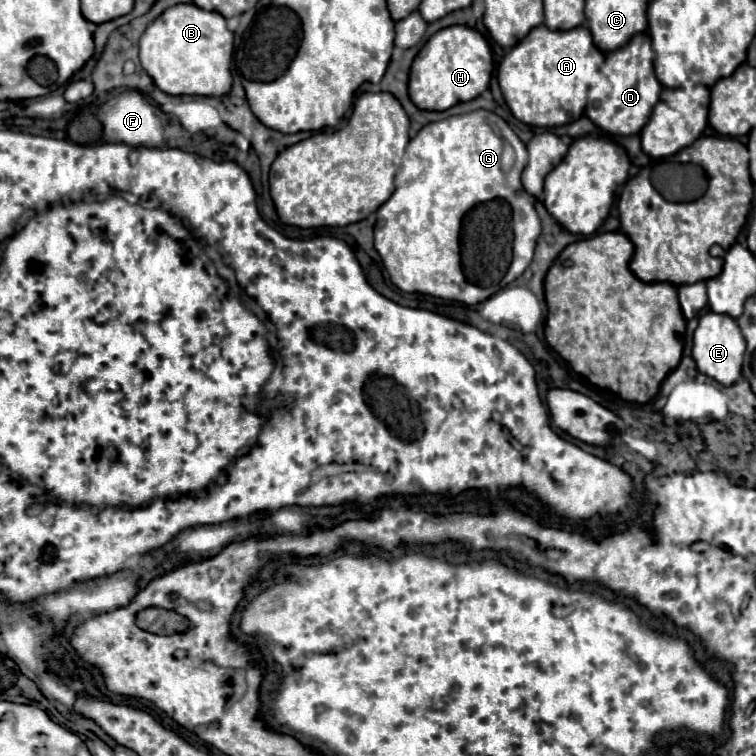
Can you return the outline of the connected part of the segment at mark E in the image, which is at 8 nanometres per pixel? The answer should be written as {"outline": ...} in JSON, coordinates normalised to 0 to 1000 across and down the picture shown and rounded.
{"outline":[[[937,411],[926,419],[923,433],[918,438],[918,459],[915,459],[915,472],[926,493],[947,501],[955,509],[968,509],[979,501],[984,464],[987,464],[987,451],[976,435],[974,422],[944,411]]]}

